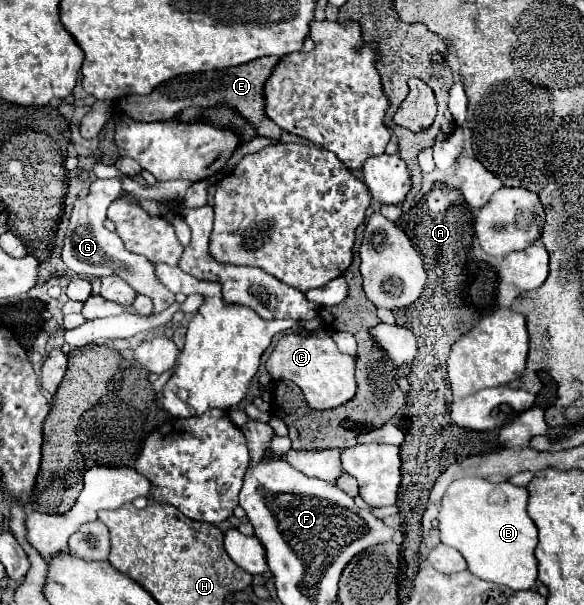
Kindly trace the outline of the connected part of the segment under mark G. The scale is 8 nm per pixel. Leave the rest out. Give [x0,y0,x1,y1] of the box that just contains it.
[62,178,174,312]

